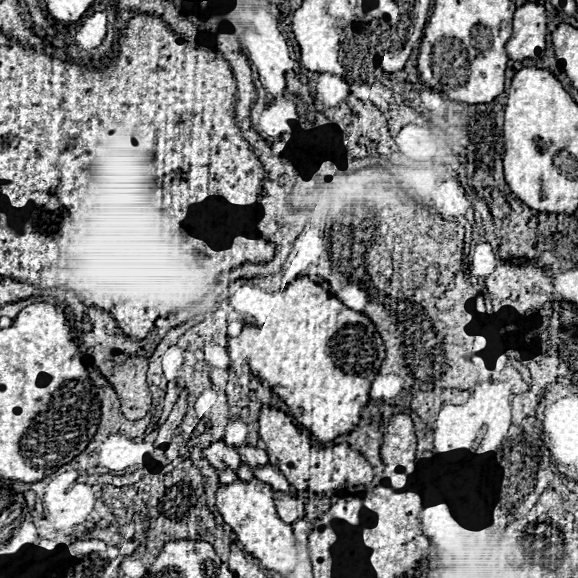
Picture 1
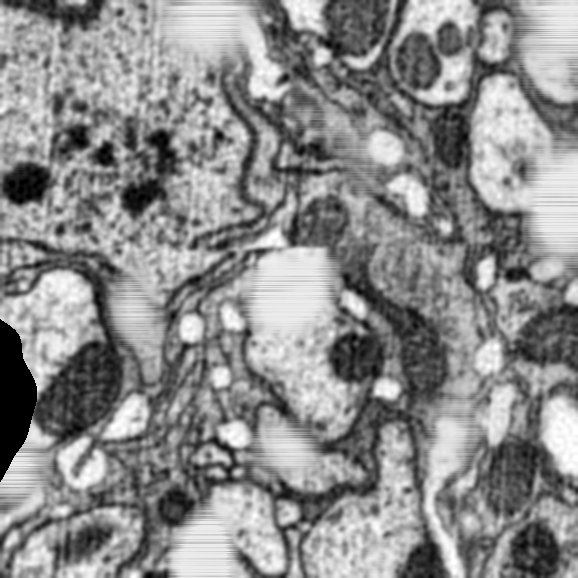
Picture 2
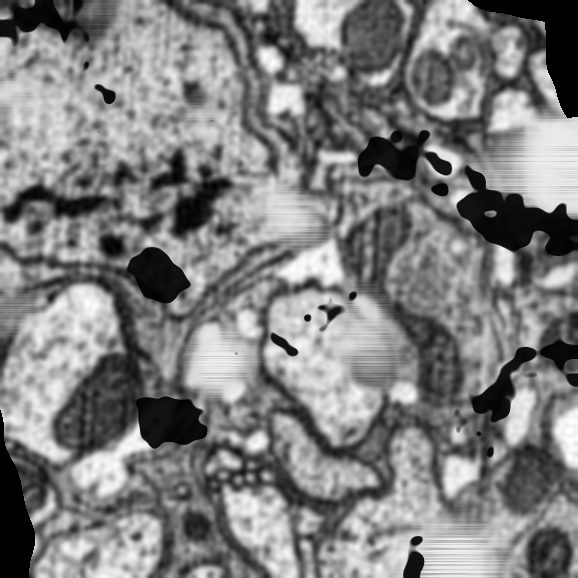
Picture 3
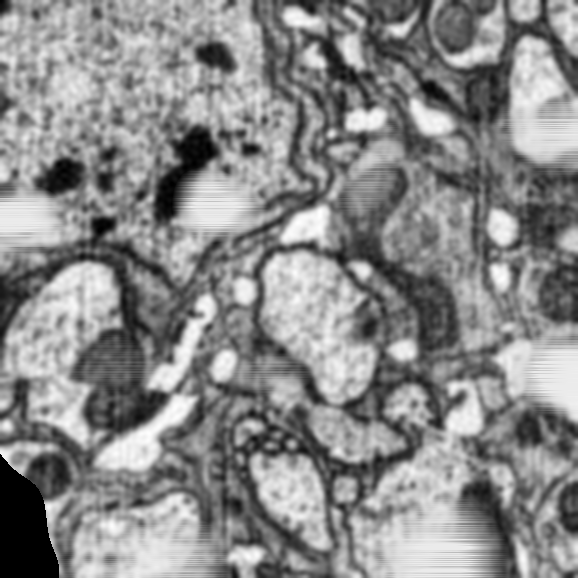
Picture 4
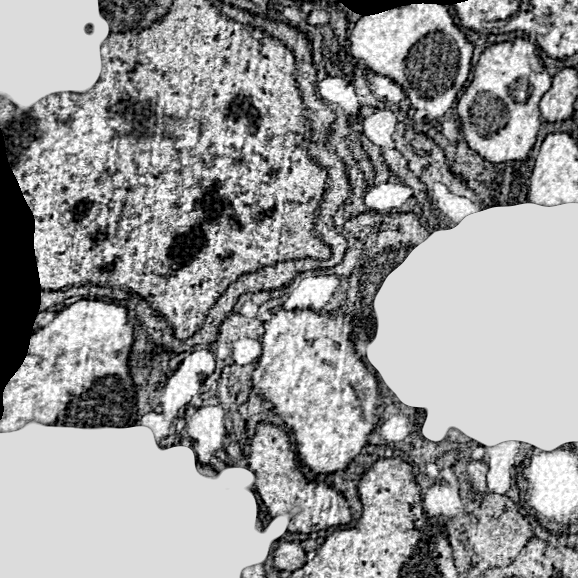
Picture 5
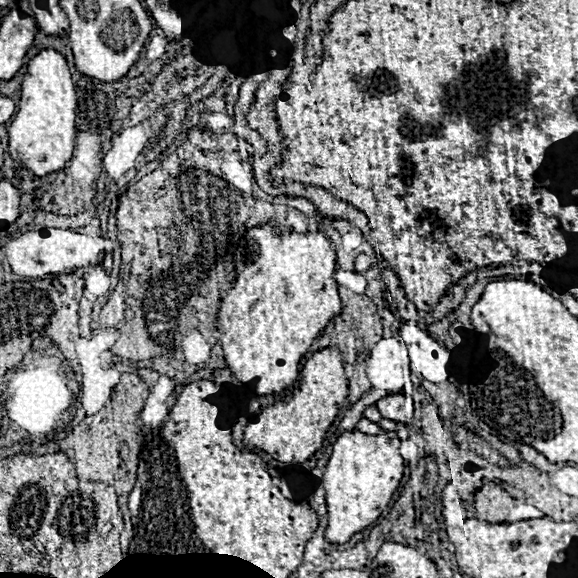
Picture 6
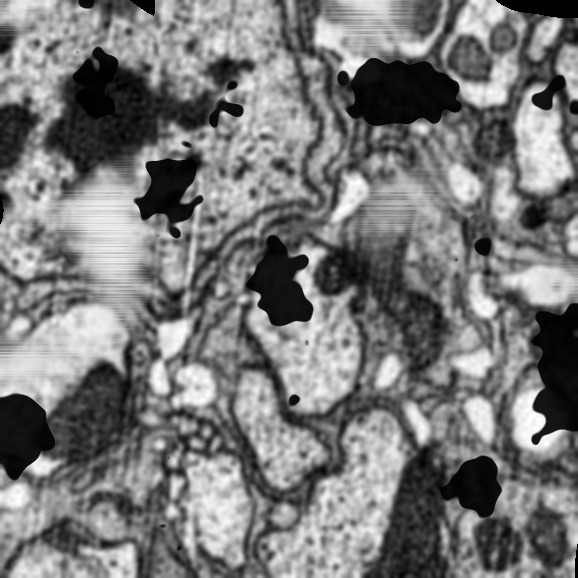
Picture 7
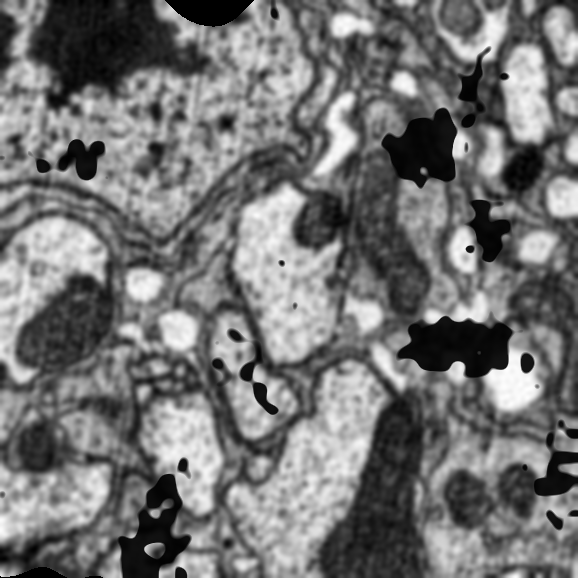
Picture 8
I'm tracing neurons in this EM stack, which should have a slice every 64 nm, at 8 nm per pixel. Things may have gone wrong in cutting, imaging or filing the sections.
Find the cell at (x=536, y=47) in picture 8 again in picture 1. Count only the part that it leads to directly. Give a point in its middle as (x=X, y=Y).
(x=549, y=140)

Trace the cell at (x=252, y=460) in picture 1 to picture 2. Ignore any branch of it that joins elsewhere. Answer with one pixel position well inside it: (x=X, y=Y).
(x=242, y=457)

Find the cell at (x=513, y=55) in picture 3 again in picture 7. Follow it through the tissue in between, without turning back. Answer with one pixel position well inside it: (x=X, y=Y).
(x=546, y=33)

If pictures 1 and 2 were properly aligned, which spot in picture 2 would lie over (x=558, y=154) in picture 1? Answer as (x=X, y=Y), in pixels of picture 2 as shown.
(x=525, y=164)

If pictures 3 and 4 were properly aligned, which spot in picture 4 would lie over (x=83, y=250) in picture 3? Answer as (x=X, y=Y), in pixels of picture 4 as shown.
(x=74, y=228)

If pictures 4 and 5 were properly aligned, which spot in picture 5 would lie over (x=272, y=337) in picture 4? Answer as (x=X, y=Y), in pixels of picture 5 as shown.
(x=265, y=402)

